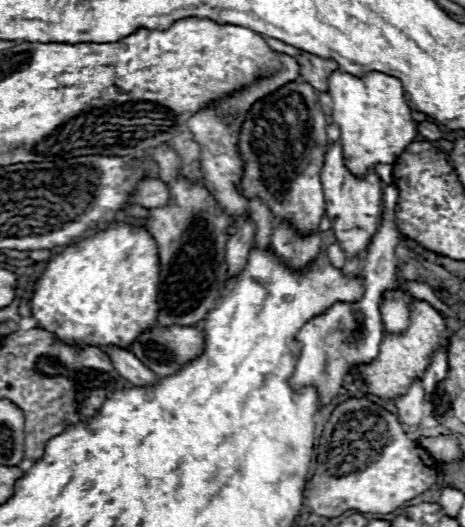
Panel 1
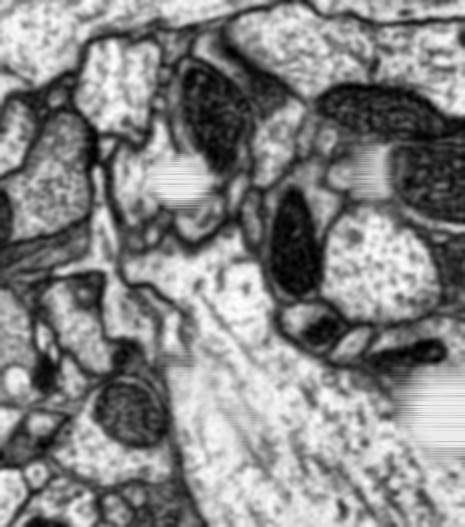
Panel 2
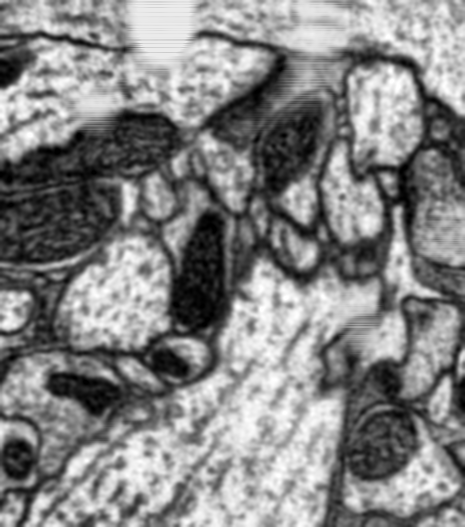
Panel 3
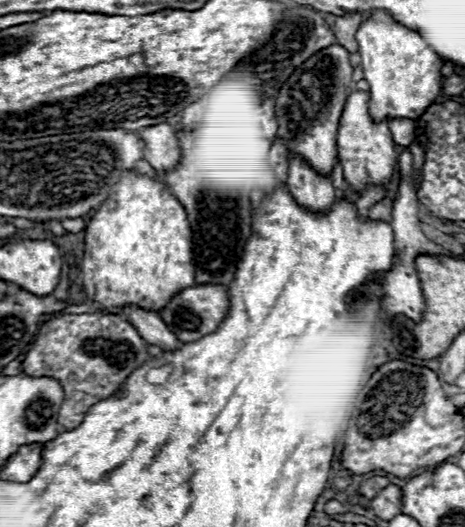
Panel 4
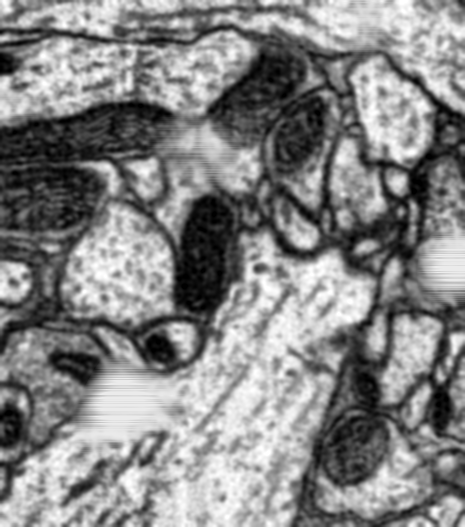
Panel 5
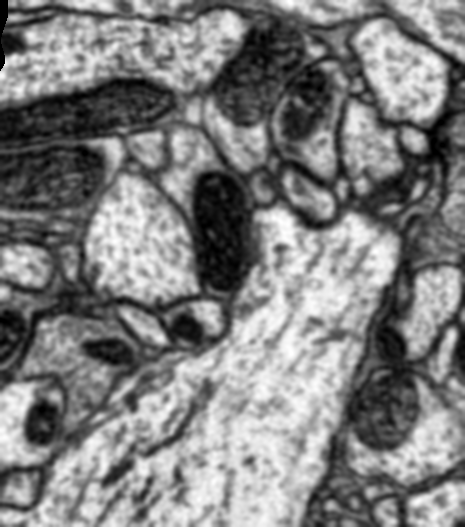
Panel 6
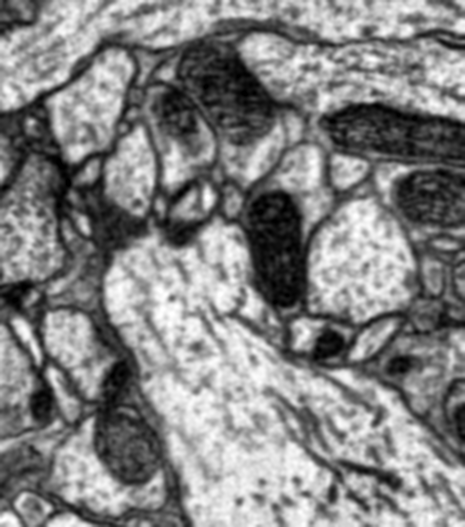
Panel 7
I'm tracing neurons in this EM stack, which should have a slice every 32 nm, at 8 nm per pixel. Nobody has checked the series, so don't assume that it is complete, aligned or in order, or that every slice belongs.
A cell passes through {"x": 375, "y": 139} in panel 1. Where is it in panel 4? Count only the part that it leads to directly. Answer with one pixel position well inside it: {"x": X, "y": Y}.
{"x": 403, "y": 73}

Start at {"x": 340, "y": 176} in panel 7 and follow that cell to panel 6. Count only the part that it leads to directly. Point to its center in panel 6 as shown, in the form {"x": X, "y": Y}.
{"x": 149, "y": 147}

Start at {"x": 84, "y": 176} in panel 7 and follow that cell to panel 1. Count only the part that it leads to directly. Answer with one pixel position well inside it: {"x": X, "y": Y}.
{"x": 384, "y": 171}

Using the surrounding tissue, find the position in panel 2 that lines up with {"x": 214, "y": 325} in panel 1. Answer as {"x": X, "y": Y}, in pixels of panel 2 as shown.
{"x": 264, "y": 305}

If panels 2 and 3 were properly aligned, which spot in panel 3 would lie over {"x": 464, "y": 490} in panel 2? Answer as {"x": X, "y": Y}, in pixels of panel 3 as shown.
{"x": 34, "y": 526}

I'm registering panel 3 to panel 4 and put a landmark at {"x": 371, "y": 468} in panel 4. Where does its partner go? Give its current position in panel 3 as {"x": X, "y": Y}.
{"x": 372, "y": 508}

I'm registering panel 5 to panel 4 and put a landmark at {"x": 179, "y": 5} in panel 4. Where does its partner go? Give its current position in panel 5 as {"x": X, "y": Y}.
{"x": 174, "y": 36}

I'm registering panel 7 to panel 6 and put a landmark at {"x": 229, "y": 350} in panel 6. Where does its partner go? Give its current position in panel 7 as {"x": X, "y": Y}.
{"x": 282, "y": 373}

